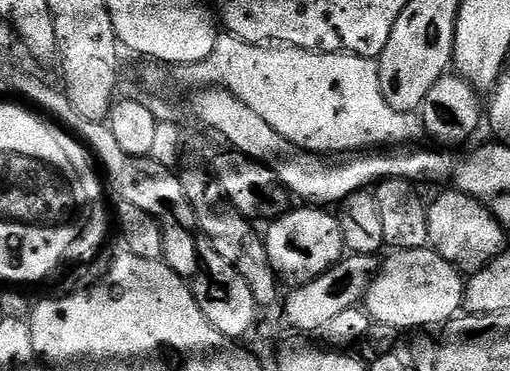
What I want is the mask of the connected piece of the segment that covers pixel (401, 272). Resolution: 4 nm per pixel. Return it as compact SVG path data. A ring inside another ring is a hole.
M427 245L420 249L394 251L381 260L378 272L368 285L364 309L375 323L392 325L399 333L430 329L450 322L464 307L464 275Z

